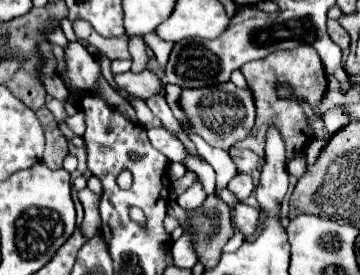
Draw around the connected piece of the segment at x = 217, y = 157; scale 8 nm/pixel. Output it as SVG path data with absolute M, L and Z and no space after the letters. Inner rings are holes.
M191 134L191 142L195 144L195 148L199 150L199 154L213 166L215 174L217 174L217 188L223 188L229 184L229 180L235 176L235 164L231 160L231 156L221 150L221 148L213 148L207 142L203 142L199 136Z

